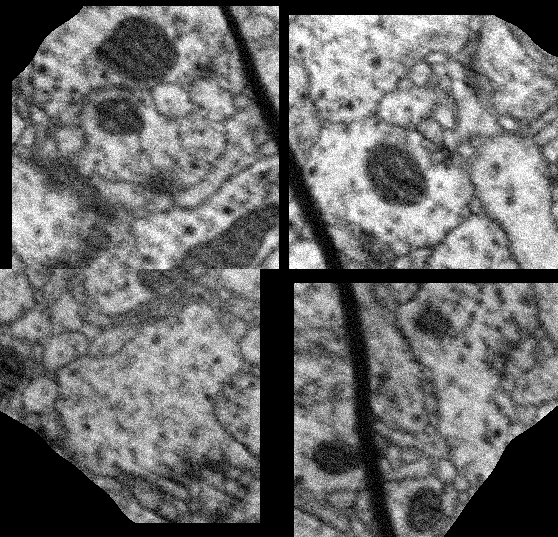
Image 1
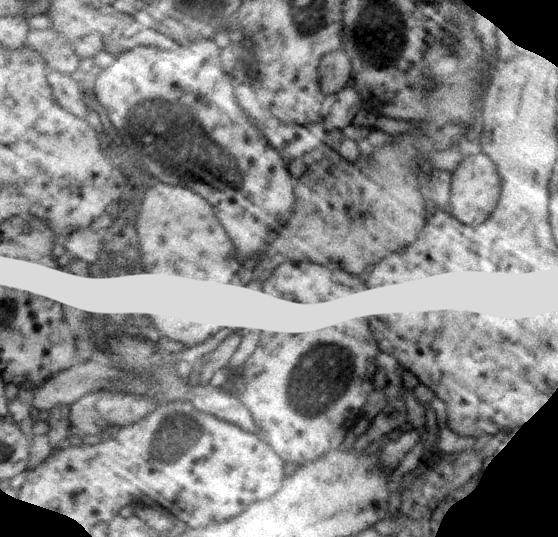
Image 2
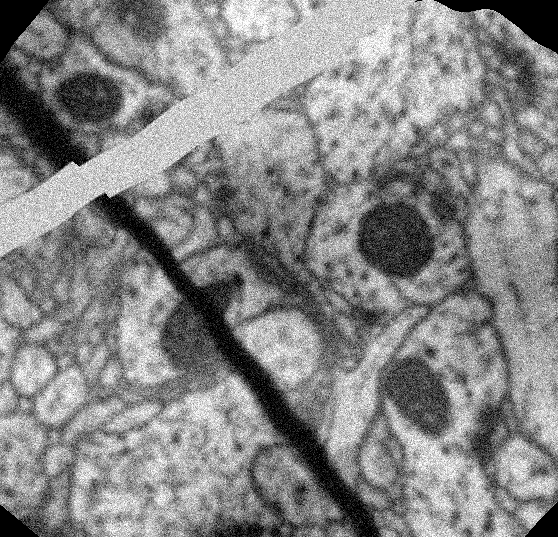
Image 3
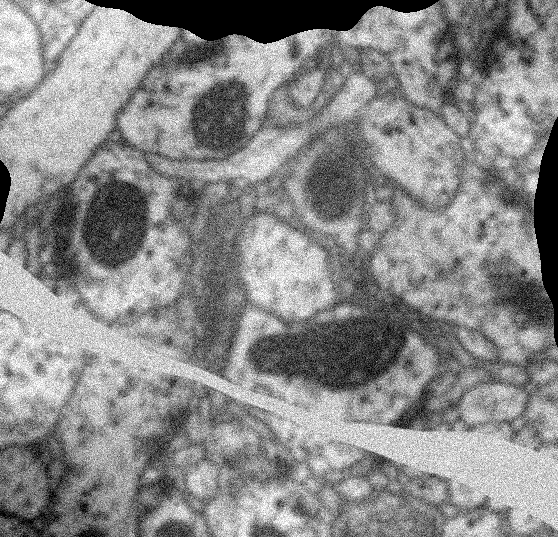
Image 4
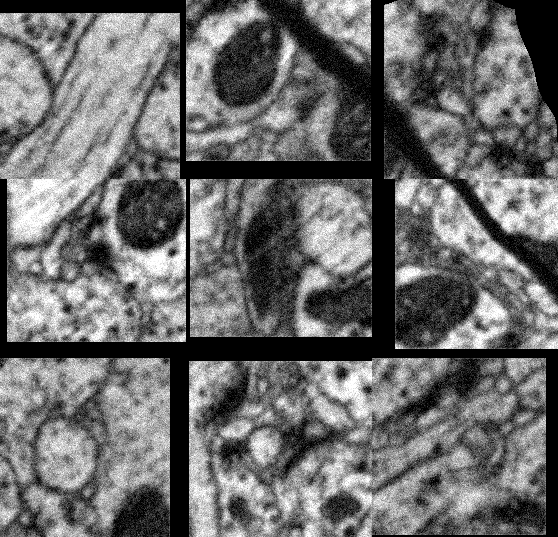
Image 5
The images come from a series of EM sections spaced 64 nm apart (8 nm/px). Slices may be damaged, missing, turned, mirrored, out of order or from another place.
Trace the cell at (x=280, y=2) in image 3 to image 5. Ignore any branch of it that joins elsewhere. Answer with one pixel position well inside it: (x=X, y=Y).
(x=66, y=455)

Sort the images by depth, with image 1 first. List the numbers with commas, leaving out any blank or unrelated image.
1, 2, 3, 4, 5

